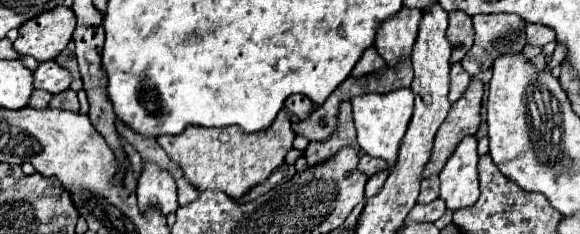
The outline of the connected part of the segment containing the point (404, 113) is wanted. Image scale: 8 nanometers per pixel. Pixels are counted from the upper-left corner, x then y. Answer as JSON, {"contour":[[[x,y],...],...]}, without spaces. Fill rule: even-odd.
{"contour":[[[401,88],[389,94],[361,94],[353,98],[351,104],[353,104],[353,118],[355,118],[359,146],[371,158],[385,160],[387,172],[391,172],[391,168],[397,164],[399,146],[413,114],[413,92],[409,88]]]}

